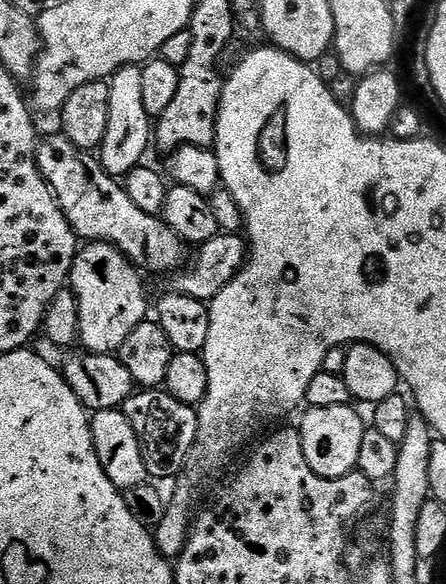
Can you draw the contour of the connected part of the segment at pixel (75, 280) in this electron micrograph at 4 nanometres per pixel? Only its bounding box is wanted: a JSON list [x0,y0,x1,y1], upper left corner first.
[70,243,150,355]

